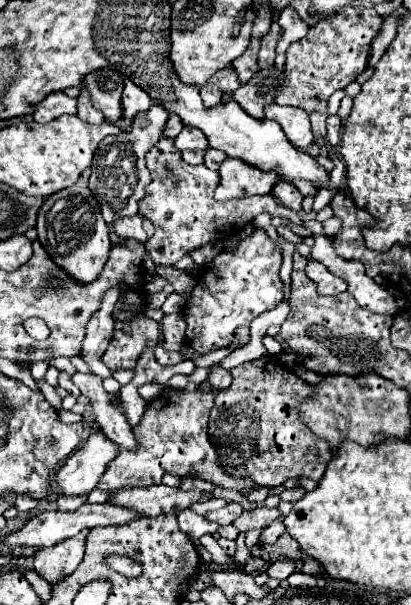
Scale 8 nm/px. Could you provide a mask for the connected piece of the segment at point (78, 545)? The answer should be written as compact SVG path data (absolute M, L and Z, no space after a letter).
M87 529L79 531L79 535L71 539L63 539L63 543L57 543L53 547L41 549L35 557L35 571L51 585L67 579L71 571L81 563L85 555L85 539Z

